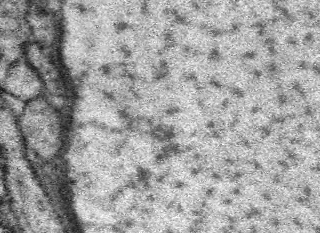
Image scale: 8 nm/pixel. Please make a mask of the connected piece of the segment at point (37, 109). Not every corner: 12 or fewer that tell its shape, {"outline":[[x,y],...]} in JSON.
{"outline":[[45,97],[18,122],[26,148],[44,163],[61,152],[59,111]]}

